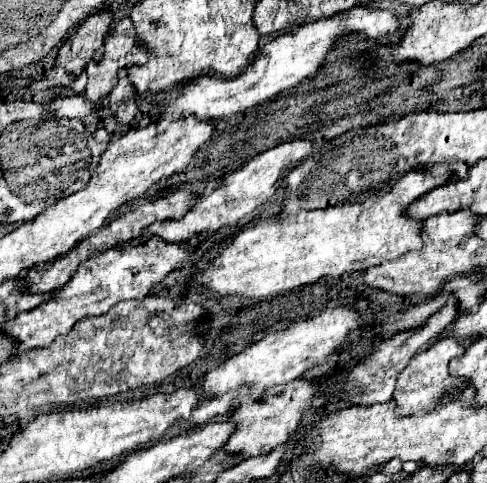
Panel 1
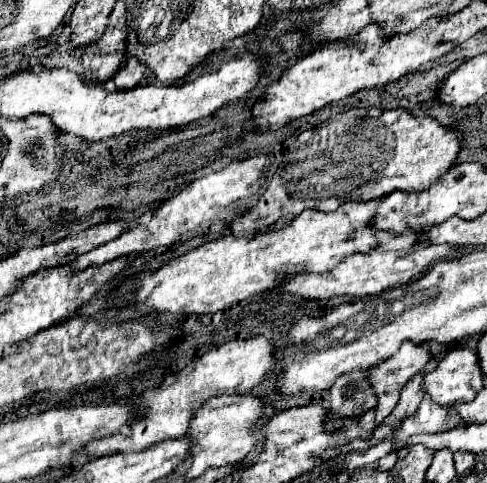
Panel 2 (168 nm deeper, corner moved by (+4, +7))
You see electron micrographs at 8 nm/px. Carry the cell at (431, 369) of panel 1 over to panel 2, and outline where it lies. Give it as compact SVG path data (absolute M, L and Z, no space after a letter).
M404 341L404 345L384 363L368 369L370 385L378 399L378 425L384 417L392 413L400 399L400 391L406 381L416 375L430 361L428 345L418 345L414 341Z

